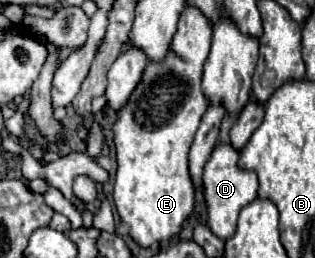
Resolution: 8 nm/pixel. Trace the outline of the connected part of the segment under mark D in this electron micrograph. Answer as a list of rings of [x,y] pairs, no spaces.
[[[220,142],[206,162],[204,168],[204,200],[206,200],[206,212],[208,212],[208,226],[210,230],[226,240],[234,234],[238,212],[256,198],[258,190],[258,178],[254,170],[242,170],[238,166],[238,150],[230,142]]]

